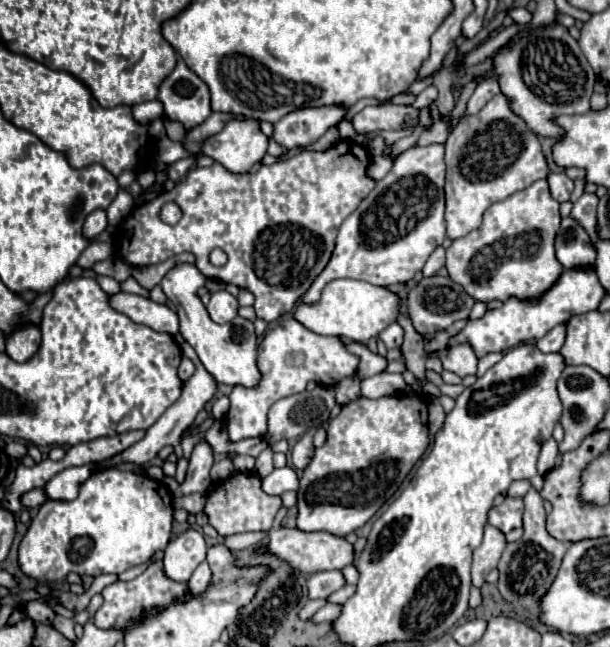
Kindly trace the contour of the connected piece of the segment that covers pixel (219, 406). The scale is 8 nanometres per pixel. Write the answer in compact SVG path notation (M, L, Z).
M220 397L220 399L216 399L216 403L212 405L212 417L220 421L220 419L226 417L228 409L230 409L230 399L228 399L228 397Z

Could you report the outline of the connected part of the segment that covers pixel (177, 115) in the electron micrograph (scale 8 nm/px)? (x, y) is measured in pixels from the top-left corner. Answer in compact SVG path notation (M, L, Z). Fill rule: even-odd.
M182 59L160 83L158 101L164 105L164 117L182 123L186 131L202 125L212 115L208 85Z

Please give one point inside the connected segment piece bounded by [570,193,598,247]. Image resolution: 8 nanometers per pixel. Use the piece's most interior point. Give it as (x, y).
(584, 211)

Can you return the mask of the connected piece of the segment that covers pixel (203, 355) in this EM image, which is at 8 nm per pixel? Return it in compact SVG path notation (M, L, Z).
M178 265L172 271L168 271L160 283L162 291L166 293L166 297L176 305L178 309L178 317L180 317L180 333L182 337L194 347L194 351L198 353L198 359L202 361L202 365L206 367L206 371L216 379L216 383L222 385L242 385L246 389L254 389L258 387L262 373L258 369L258 337L254 331L254 321L244 319L244 317L236 317L236 321L218 325L210 319L206 307L202 305L200 297L196 295L198 287L202 287L206 281L206 277L202 277L202 273L194 267L194 265Z

